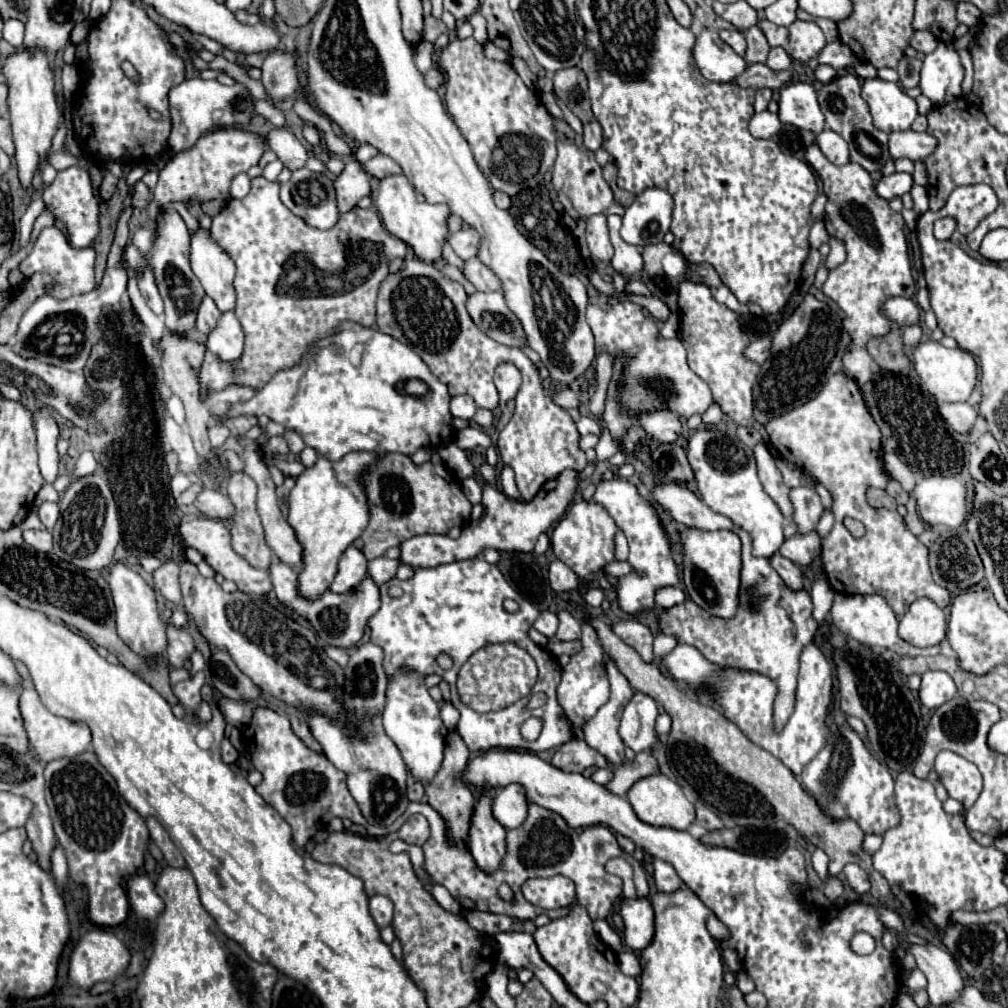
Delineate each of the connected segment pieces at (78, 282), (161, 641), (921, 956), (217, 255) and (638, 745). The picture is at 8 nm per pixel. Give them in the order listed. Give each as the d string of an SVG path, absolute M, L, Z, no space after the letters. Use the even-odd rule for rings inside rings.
M55 225L51 227L45 227L37 241L33 243L33 251L25 257L25 261L21 261L19 269L29 277L33 273L39 273L39 271L45 271L47 275L51 275L57 285L55 289L49 293L57 299L67 299L67 297L73 297L73 295L81 295L81 293L87 293L91 289L95 288L95 249L93 247L85 247L85 249L75 249L69 245L65 233L61 229L57 229Z
M115 563L109 569L109 579L107 579L115 603L115 613L117 613L117 633L119 637L131 647L131 651L139 655L157 655L163 653L167 647L167 637L165 637L165 623L159 617L157 611L157 599L155 599L155 589L131 567L123 563Z
M905 945L909 953L913 953L917 967L927 977L927 993L929 1003L933 1007L949 1007L959 999L963 991L963 979L957 963L949 955L947 949L929 945Z
M203 229L191 237L191 267L217 309L235 311L235 263Z
M635 691L633 699L627 703L621 725L619 725L619 735L627 747L631 747L635 753L639 751L649 751L655 741L655 719L659 715L655 699L649 695L643 695Z

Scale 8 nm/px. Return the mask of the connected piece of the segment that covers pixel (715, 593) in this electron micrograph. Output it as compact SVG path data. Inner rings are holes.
M685 529L683 541L683 585L691 601L713 617L731 619L739 605L741 541L733 531L697 531Z

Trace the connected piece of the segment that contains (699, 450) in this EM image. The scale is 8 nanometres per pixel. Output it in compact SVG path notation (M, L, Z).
M697 429L687 439L687 459L695 473L695 481L703 501L715 511L729 517L735 525L745 529L753 537L753 555L771 557L783 543L783 515L773 499L763 491L757 477L757 465L753 449L739 441L733 433L715 429Z

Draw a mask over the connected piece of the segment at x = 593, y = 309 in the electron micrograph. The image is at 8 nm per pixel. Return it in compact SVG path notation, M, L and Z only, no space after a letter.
M621 301L607 309L589 305L587 323L593 331L597 353L625 353L631 359L625 369L619 395L619 405L625 413L635 415L653 409L669 409L681 417L691 417L693 413L705 413L705 409L713 403L707 383L689 369L681 339L659 339L659 325L647 311L643 311L643 307L631 301Z

